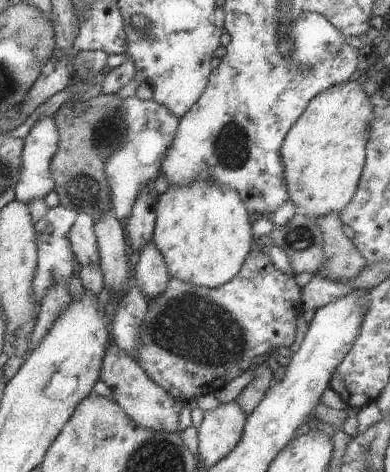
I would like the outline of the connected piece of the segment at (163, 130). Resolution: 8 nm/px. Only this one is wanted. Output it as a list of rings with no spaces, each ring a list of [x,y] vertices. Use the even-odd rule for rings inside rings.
[[[137,96],[122,100],[118,114],[119,117],[123,117],[127,129],[125,129],[124,140],[115,148],[105,163],[104,171],[110,186],[112,211],[117,220],[125,224],[145,185],[154,184],[161,173],[159,168],[161,159],[164,158],[169,145],[173,142],[180,119],[166,106],[153,99],[144,101]]]

